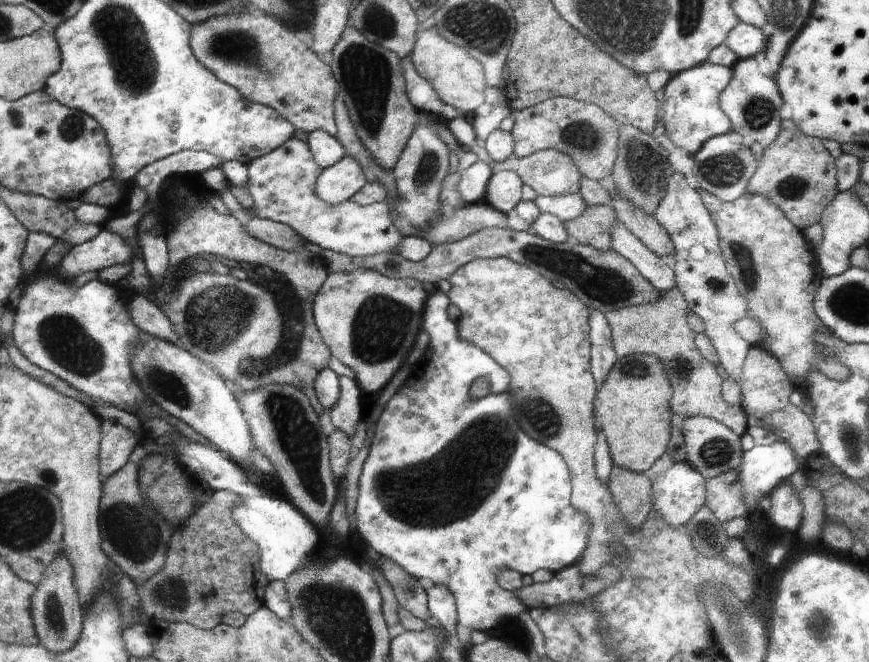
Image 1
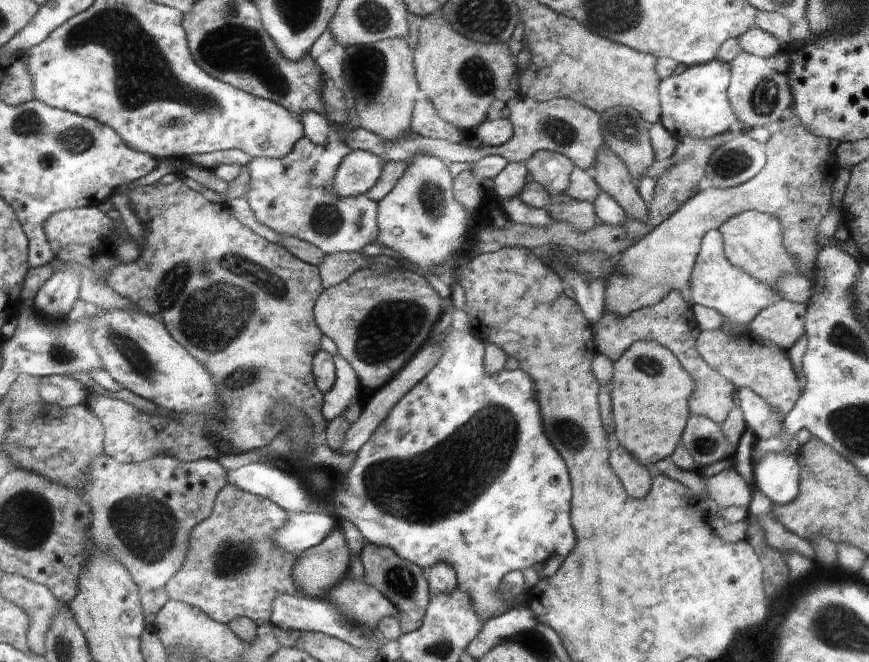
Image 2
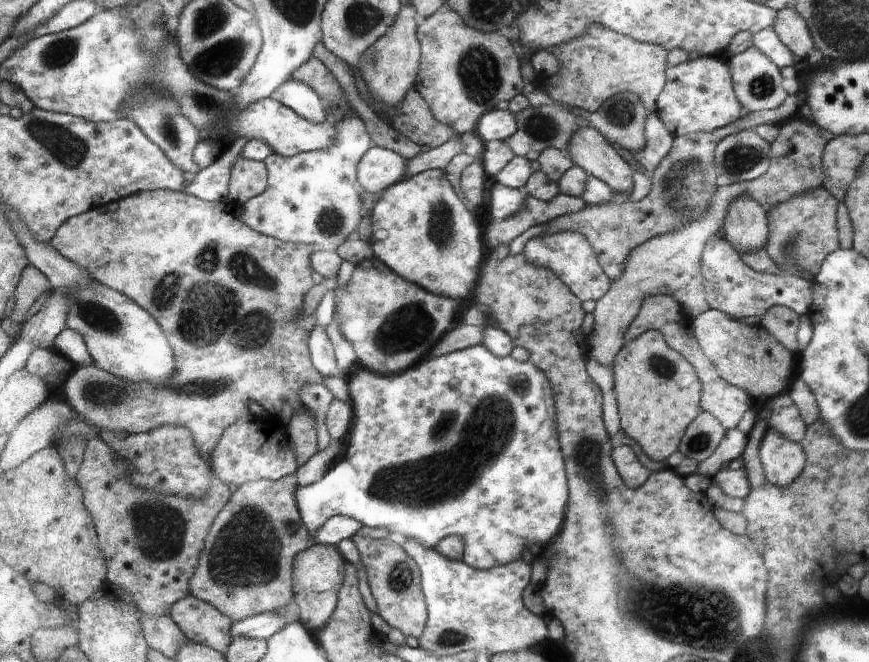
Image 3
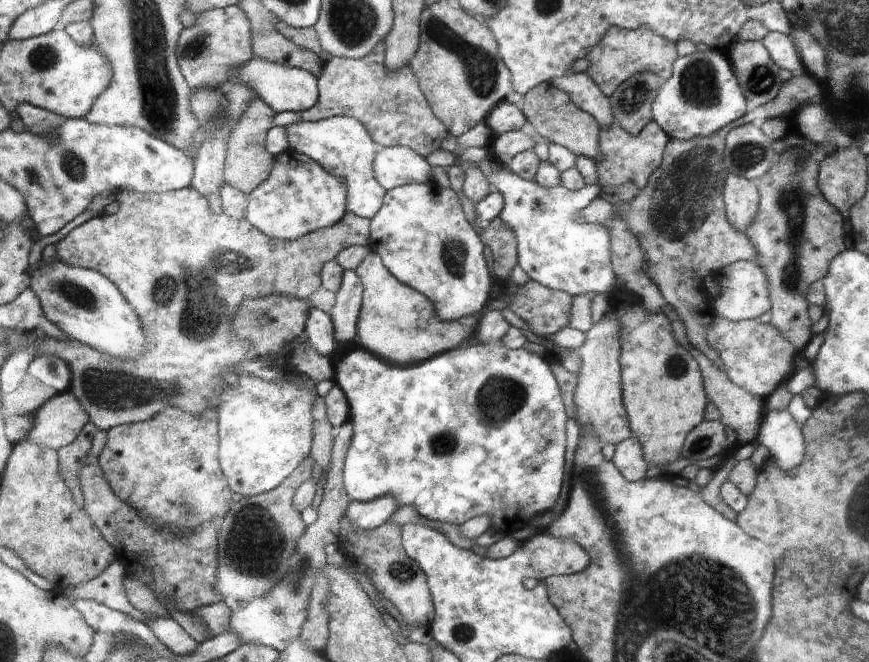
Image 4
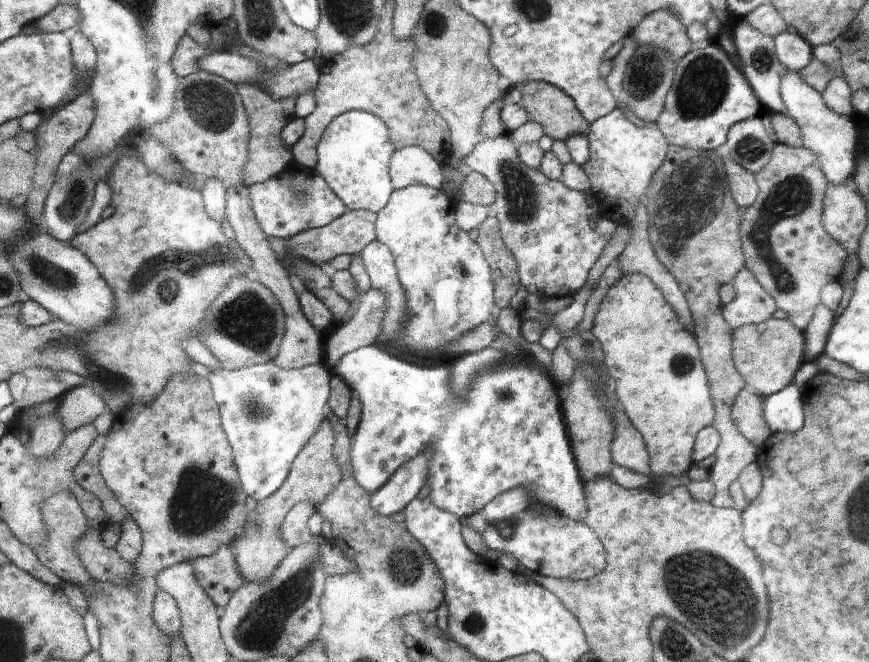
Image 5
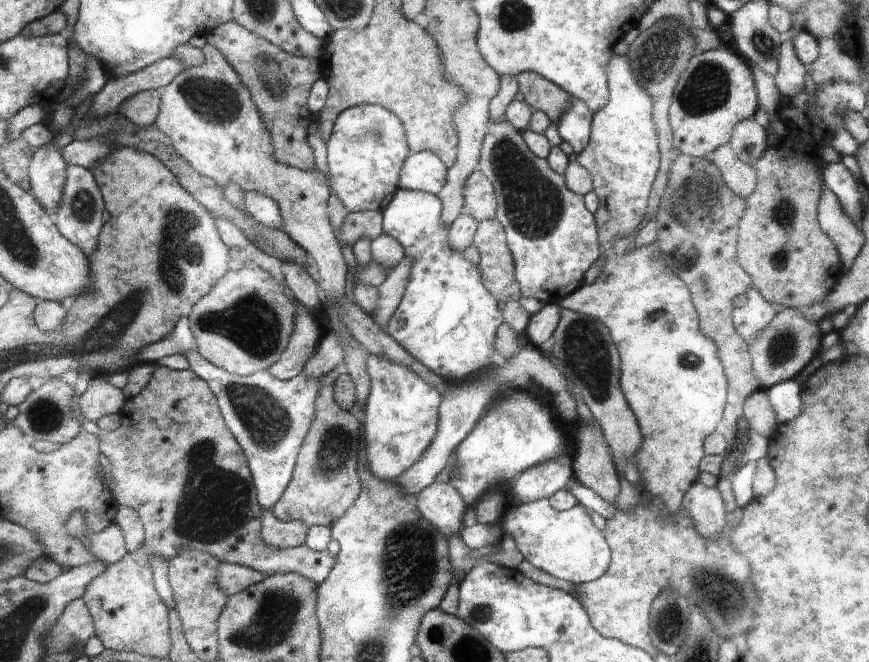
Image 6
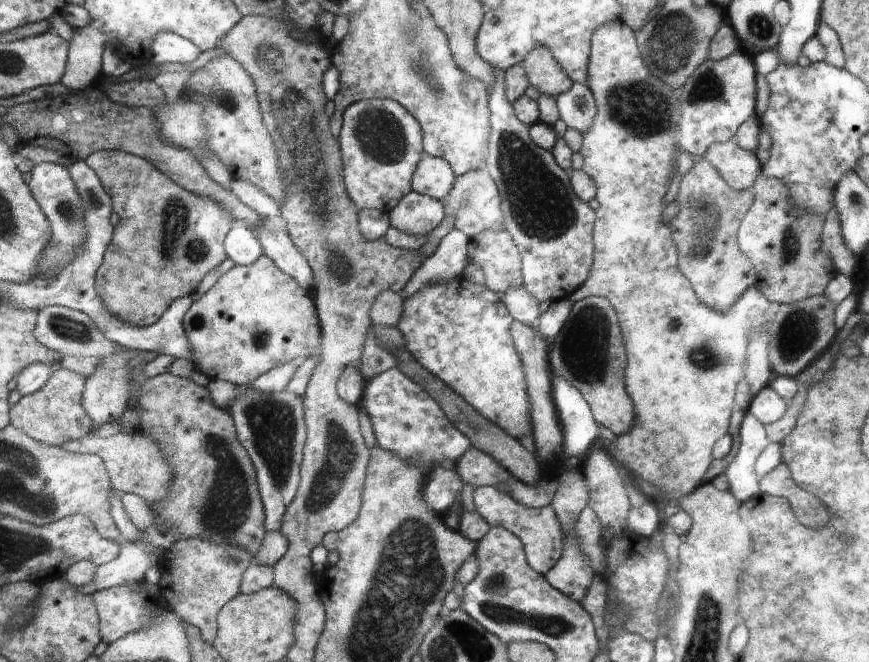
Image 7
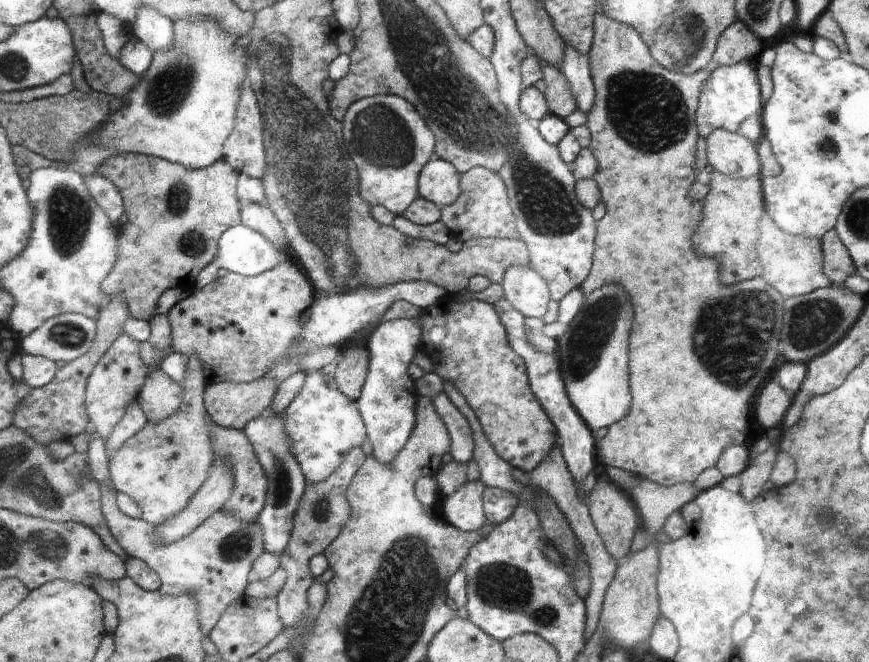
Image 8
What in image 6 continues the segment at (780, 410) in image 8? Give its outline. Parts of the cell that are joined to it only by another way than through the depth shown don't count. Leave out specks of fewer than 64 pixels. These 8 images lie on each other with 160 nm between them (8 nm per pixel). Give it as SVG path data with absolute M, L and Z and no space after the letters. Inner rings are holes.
M764 388L754 391L745 400L744 415L750 428L757 430L768 438L778 424L777 412L769 399L769 393Z

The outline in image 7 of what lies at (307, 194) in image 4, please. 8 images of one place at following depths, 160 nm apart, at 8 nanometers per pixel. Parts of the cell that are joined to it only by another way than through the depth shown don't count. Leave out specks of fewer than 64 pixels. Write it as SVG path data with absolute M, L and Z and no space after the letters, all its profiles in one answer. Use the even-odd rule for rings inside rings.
M233 179L228 190L232 191L240 202L257 212L261 217L273 217L281 214L279 211L280 202L274 200L266 191L251 182Z

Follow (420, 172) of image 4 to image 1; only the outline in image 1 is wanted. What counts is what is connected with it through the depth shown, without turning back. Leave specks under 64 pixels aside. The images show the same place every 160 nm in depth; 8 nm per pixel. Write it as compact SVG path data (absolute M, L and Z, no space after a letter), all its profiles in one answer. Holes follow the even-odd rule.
M345 154L317 176L315 191L323 201L337 205L352 199L366 183L362 164Z

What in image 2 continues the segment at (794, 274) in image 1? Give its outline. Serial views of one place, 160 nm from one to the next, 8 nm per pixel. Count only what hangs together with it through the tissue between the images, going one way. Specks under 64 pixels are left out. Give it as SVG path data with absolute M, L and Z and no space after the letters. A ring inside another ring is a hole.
M747 210L733 216L718 228L722 236L726 236L726 256L730 262L750 276L769 284L777 290L777 280L784 273L798 273L793 257L786 252L784 233L777 217L760 211Z

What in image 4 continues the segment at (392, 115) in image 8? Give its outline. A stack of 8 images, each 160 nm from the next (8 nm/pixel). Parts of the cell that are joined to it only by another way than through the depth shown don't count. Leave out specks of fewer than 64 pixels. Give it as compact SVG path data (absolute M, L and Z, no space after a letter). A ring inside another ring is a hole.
M336 115L314 122L299 121L286 128L289 134L290 149L309 156L328 174L345 182L348 213L366 217L368 220L377 215L387 191L378 182L374 172L374 162L380 147L365 125L354 117Z

